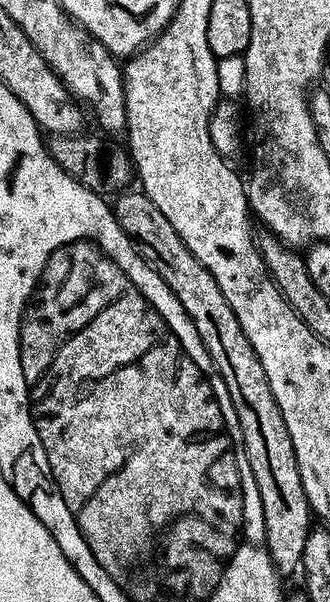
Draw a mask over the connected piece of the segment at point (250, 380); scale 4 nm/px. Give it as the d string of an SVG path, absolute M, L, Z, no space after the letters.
M141 190L118 193L113 200L113 211L121 230L125 230L125 234L143 255L143 260L150 268L157 270L165 286L169 286L177 302L181 302L185 314L189 314L209 358L221 374L241 426L249 470L253 470L257 494L261 494L265 538L271 561L280 577L287 578L294 572L296 575L303 563L305 542L313 530L313 513L301 486L301 474L285 418L281 418L281 410L273 398L273 390L269 390L265 370L253 346L249 346L249 338L245 338L245 330L241 330L237 314L233 314L229 302L225 302L225 294L221 294L221 286L217 286L213 274L209 274L209 270L205 270L205 266L193 258L189 246L185 246L177 230L169 226L169 218L157 210L156 204L145 193Z

